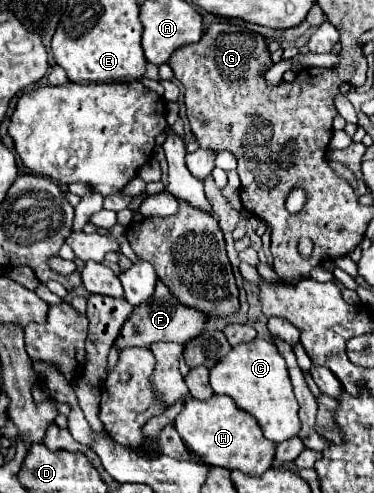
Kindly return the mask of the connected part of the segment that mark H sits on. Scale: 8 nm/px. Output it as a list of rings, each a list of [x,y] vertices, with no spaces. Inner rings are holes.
[[[214,395],[206,401],[188,397],[182,411],[174,419],[174,427],[190,453],[208,465],[242,471],[246,475],[260,475],[274,465],[276,445],[272,445],[260,433],[260,425],[250,413],[238,409],[236,403],[226,395]]]

